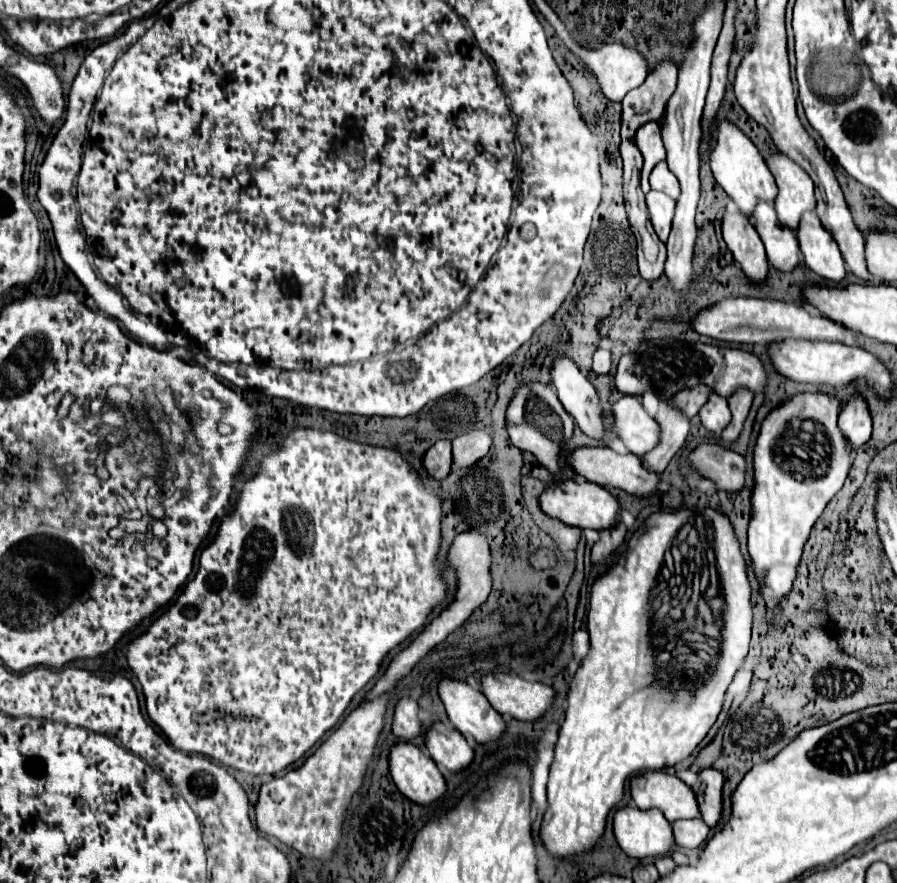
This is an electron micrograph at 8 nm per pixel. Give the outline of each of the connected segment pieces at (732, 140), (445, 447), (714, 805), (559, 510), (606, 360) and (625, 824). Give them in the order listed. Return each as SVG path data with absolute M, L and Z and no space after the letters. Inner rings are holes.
M722 119L716 125L716 133L710 147L710 169L718 185L734 199L738 209L748 217L752 217L752 209L756 207L758 201L772 203L776 199L778 189L776 189L774 177L768 165L764 163L762 155L758 153L756 145L728 119Z
M436 441L424 455L422 461L428 477L432 479L444 479L450 473L452 467L452 445L450 441Z
M708 767L698 773L698 779L700 779L700 787L694 789L694 793L698 799L698 807L700 807L700 817L708 827L714 827L722 813L724 775Z
M566 479L566 481L556 481L552 485L548 485L540 497L538 497L538 505L542 509L542 513L546 513L552 519L558 519L566 525L572 527L580 527L580 529L606 529L612 527L618 517L620 517L620 503L614 495L610 495L604 487L590 483L590 481L574 481L574 479Z
M596 349L592 355L592 373L606 375L610 371L610 365L612 365L610 351L608 349Z
M622 807L614 813L612 819L612 827L614 827L614 837L618 841L618 845L622 847L622 851L634 859L642 859L642 857L660 857L666 855L672 845L674 845L674 835L672 835L672 825L666 821L666 817L658 811L658 809L638 809L638 807Z

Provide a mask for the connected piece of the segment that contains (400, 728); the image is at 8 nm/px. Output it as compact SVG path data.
M402 697L394 707L392 733L402 741L412 741L420 733L418 703L410 697Z

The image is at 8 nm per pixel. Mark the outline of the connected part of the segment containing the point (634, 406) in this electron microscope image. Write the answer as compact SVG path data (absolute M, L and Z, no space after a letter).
M624 395L612 405L614 429L624 441L626 449L634 455L644 455L654 449L660 439L660 429L656 421L642 409L638 397Z

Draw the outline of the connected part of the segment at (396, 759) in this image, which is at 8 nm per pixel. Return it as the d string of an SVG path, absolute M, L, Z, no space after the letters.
M396 743L390 749L388 763L398 791L414 803L428 805L446 791L444 777L436 763L414 743Z

